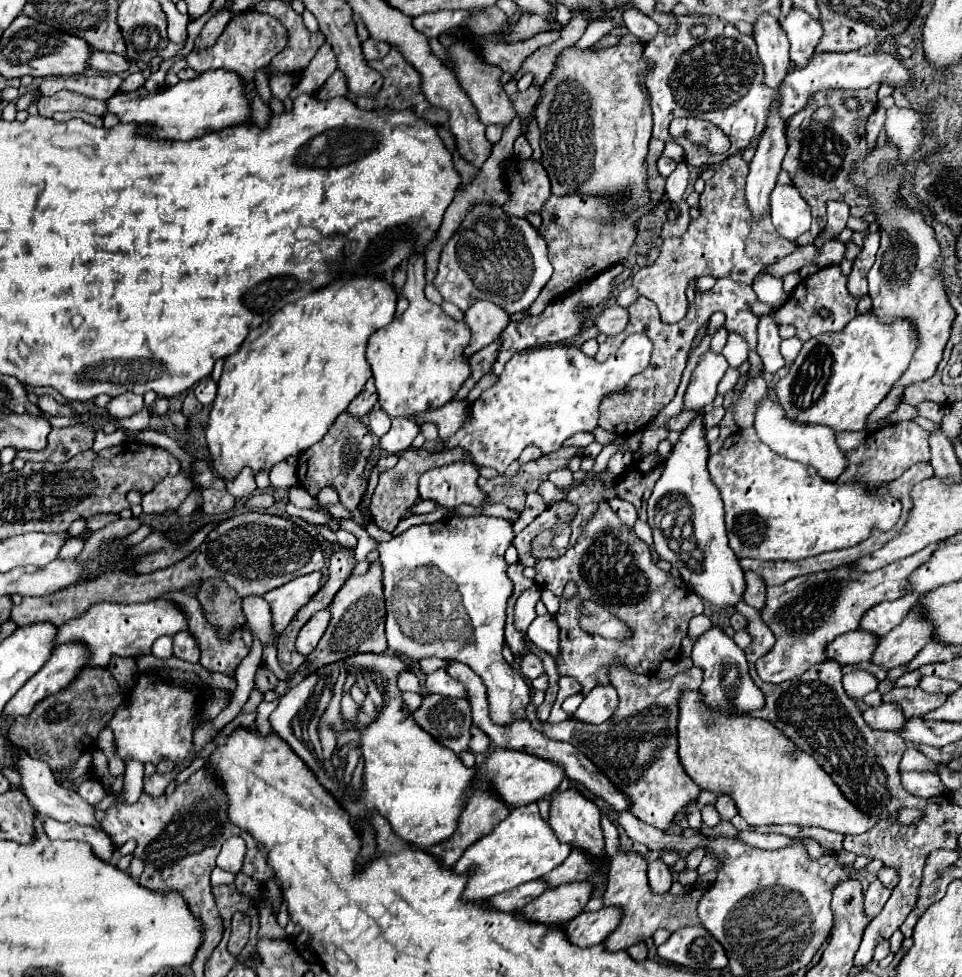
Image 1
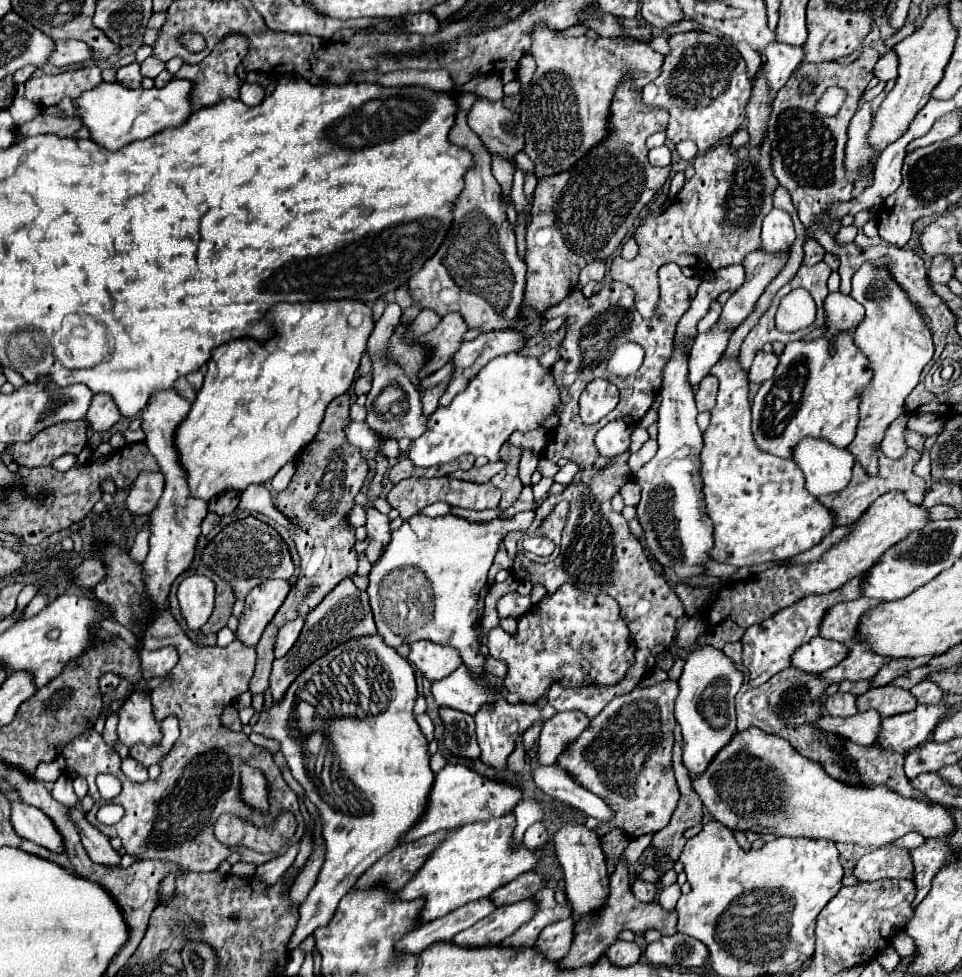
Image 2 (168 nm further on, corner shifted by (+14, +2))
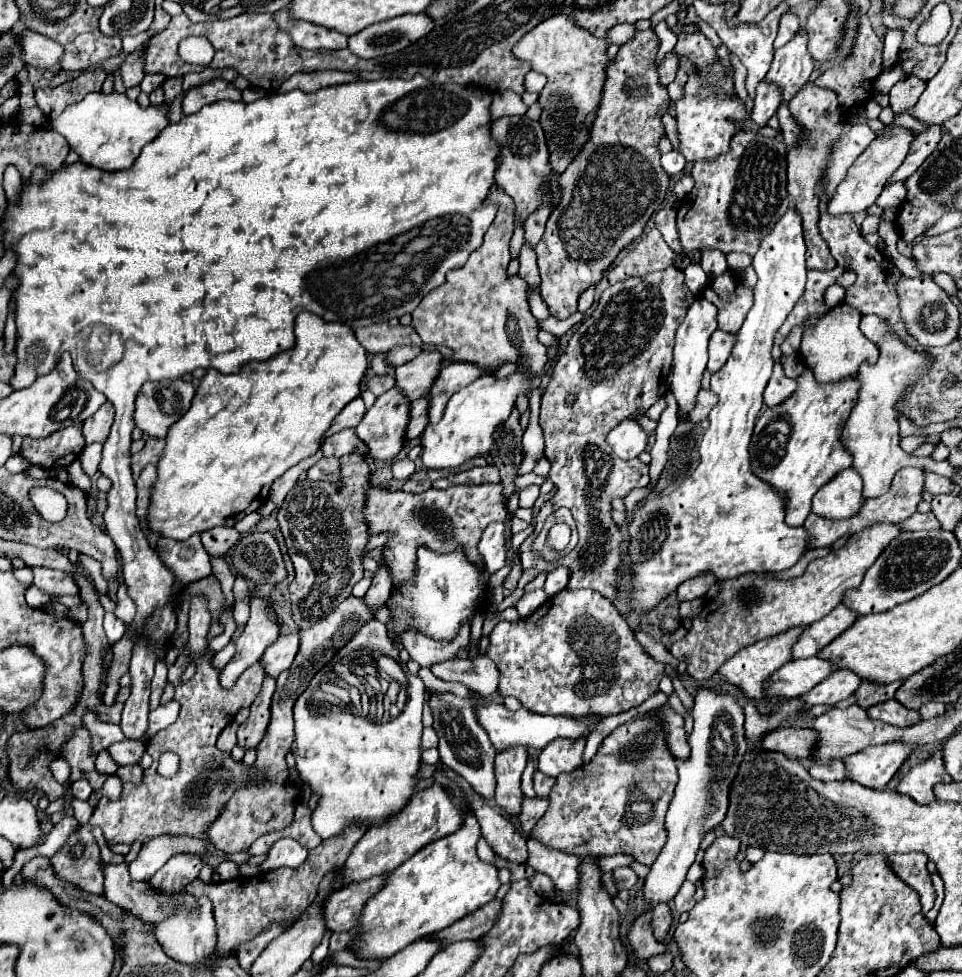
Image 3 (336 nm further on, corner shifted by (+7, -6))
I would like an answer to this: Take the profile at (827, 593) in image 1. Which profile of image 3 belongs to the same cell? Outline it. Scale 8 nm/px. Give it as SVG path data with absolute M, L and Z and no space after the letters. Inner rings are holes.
M805 627L801 629L789 629L789 633L781 633L781 637L769 637L765 641L757 641L745 649L741 649L737 655L733 655L717 673L715 673L715 679L721 683L721 681L727 681L731 685L737 685L745 691L747 697L753 697L753 699L761 699L763 697L763 687L765 687L765 681L787 661L791 661L793 657L793 641L797 641L797 637L803 633Z

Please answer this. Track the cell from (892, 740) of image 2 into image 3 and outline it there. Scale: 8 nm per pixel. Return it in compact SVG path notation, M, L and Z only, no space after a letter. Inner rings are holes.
M893 741L893 745L873 745L845 759L847 775L865 787L883 789L913 749L913 745L901 745L901 741Z

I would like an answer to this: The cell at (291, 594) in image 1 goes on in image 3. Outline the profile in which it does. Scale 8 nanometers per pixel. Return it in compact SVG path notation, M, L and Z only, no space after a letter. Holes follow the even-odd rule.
M255 595L251 599L251 617L237 639L237 653L219 675L219 681L225 689L229 689L249 665L257 663L265 649L279 637L279 623L269 613L271 609L273 601L269 597Z

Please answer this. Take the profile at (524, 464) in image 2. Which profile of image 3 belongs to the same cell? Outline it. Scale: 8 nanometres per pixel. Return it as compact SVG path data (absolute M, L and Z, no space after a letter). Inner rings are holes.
M529 485L519 491L519 505L521 507L533 507L533 503L539 497L539 485Z

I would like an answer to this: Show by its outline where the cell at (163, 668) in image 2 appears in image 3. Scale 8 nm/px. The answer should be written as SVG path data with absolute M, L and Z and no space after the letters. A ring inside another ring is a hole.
M159 659L155 665L153 681L151 681L151 709L159 707L159 699L165 691L165 685L167 685L167 665L163 659Z

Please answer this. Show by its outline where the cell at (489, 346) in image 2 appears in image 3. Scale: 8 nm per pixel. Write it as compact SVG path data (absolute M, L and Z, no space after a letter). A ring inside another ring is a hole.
M449 363L447 367L443 367L431 389L429 423L437 423L441 419L441 413L445 411L445 405L449 397L453 397L453 393L461 391L465 385L473 383L479 375L487 375L487 373L489 373L487 369L469 363Z

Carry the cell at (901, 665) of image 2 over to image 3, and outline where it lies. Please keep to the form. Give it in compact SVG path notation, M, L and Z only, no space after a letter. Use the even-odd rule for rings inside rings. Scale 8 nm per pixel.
M903 679L901 681L893 681L889 685L873 685L871 681L865 681L865 685L861 685L861 689L855 691L857 705L863 707L863 709L869 709L871 705L883 703L883 701L891 699L901 685L903 685Z

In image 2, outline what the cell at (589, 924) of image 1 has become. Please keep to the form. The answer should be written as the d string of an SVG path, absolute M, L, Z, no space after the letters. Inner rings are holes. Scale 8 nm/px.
M572 919L552 923L540 931L534 949L538 949L538 953L542 953L548 961L560 961L572 945L572 935L574 935L572 931L574 931Z

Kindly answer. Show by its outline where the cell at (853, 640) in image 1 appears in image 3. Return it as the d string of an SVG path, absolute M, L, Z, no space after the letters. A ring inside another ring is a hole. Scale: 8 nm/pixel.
M821 657L793 659L771 675L765 683L765 695L771 699L799 697L829 677L829 673L833 673L833 663Z

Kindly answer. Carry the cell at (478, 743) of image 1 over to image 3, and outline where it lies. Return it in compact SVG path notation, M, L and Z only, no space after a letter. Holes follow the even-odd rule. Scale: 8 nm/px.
M449 691L431 693L431 709L433 709L433 729L439 735L439 755L441 761L455 773L459 773L479 795L491 799L495 795L495 775L493 775L493 757L495 749L489 741L489 735L477 723L473 707L467 699L461 699Z

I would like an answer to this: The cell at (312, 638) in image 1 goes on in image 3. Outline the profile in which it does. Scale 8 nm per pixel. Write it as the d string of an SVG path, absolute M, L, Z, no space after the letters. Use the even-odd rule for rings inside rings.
M291 631L287 635L281 635L261 657L261 665L265 673L271 677L277 677L281 671L289 669L293 663L293 657L297 655L299 649L299 631Z

